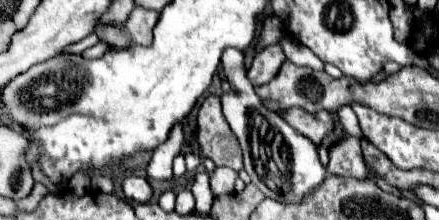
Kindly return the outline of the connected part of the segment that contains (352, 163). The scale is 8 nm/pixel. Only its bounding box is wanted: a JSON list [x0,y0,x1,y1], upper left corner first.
[329,136,401,196]

